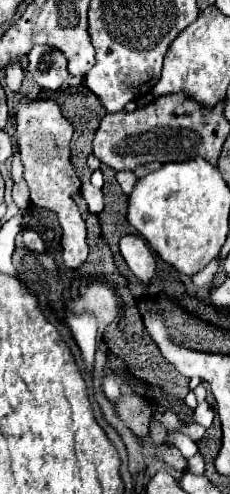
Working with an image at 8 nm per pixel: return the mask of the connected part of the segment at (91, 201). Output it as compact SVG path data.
M83 183L81 195L87 201L91 213L97 213L99 215L103 211L103 193L101 193L101 189L95 189L91 183Z

